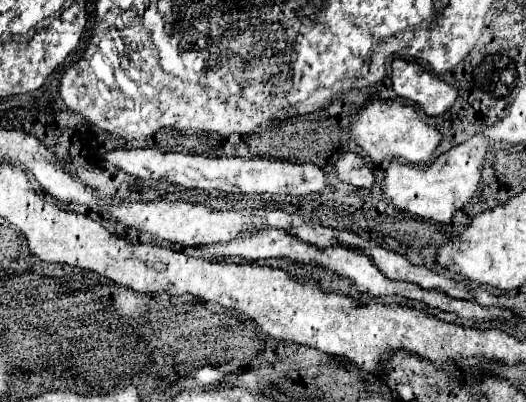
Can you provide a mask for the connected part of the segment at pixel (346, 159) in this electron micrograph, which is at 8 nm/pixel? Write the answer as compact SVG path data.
M340 153L334 161L334 171L340 177L340 181L354 185L354 187L372 187L374 185L374 173L364 163L364 159L356 153Z

